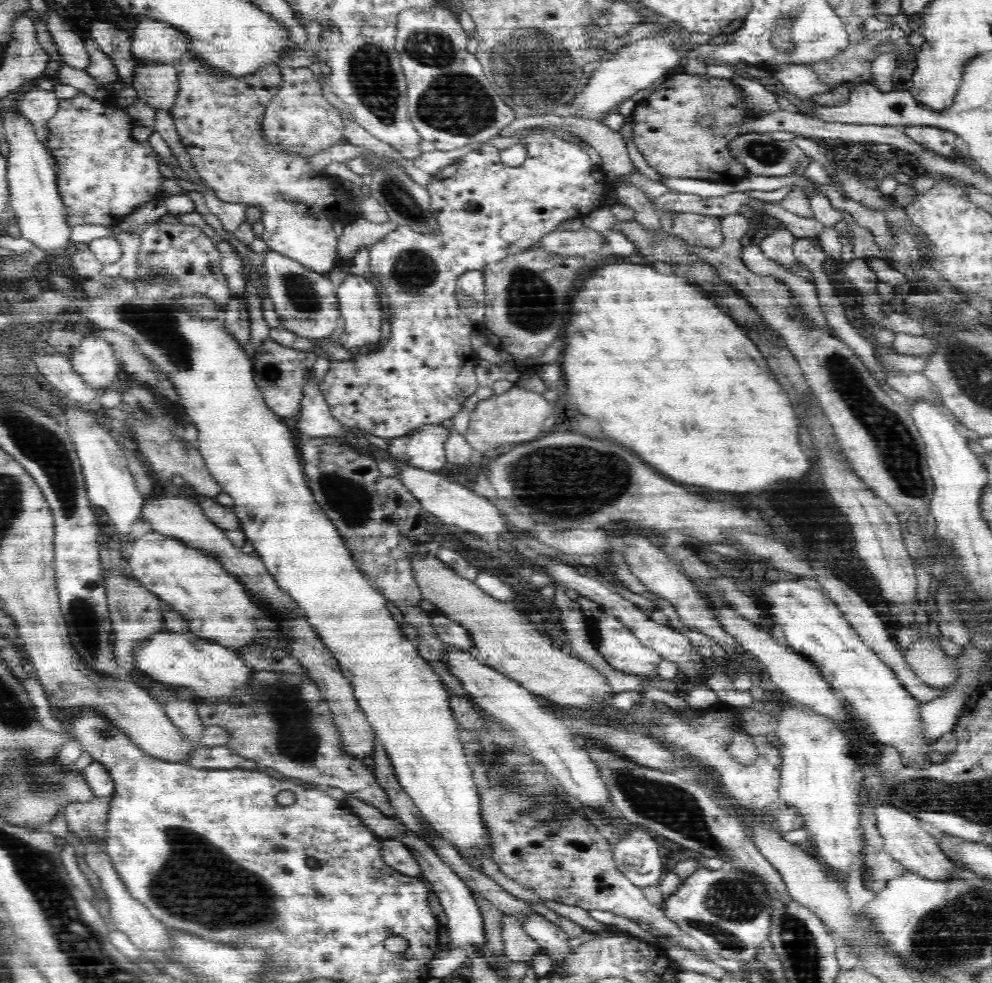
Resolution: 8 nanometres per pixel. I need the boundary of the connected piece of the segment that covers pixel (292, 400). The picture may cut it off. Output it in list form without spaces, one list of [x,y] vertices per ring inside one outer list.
[[[270,336],[263,339],[262,344],[256,348],[252,359],[254,380],[262,391],[266,405],[280,418],[295,418],[300,412],[300,398],[302,398],[302,382],[306,376],[306,370],[313,366],[316,360],[312,350],[302,352],[286,348],[278,342],[274,342]]]

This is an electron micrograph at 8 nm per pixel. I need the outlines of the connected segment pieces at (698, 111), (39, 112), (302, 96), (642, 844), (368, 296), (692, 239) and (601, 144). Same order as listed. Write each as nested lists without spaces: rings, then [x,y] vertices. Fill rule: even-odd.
[[[677,72],[666,77],[656,90],[637,102],[638,111],[629,116],[633,142],[647,163],[663,176],[701,178],[714,183],[734,186],[754,175],[742,161],[734,158],[732,144],[748,133],[750,122],[766,112],[753,110],[745,87],[733,78],[716,78],[708,74]],[[710,114],[715,123],[708,128],[697,124],[696,116]]]
[[[32,87],[17,102],[21,110],[32,122],[40,126],[54,114],[58,104],[58,97],[52,91],[43,90],[40,87]]]
[[[308,67],[282,68],[284,82],[265,110],[265,130],[274,143],[292,146],[302,154],[316,154],[338,144],[343,136],[343,123],[338,110],[322,94],[320,83]]]
[[[640,825],[614,843],[612,857],[617,867],[638,887],[656,886],[663,878],[658,844],[652,834]]]
[[[348,274],[336,288],[341,317],[344,318],[344,334],[340,340],[346,349],[372,345],[381,341],[381,299],[378,288],[364,276]]]
[[[676,213],[673,232],[685,238],[692,246],[703,246],[710,250],[720,248],[725,241],[719,217],[696,213]]]
[[[551,113],[540,114],[540,115],[527,115],[521,118],[515,118],[514,122],[510,126],[506,126],[504,130],[500,130],[498,133],[502,137],[510,137],[512,133],[518,133],[519,130],[524,128],[532,128],[534,126],[552,126],[556,128],[557,132],[560,132],[561,136],[575,136],[575,130],[577,134],[581,134],[581,138],[585,139],[585,142],[594,147],[594,150],[601,156],[600,169],[608,178],[616,177],[616,174],[626,174],[626,172],[640,172],[640,170],[634,165],[634,162],[630,159],[628,151],[626,150],[626,141],[622,137],[622,134],[616,132],[602,124],[602,121],[598,119],[580,118],[578,116],[557,116]]]

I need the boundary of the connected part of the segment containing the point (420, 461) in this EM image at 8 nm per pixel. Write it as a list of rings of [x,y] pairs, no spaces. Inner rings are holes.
[[[440,423],[424,425],[391,440],[389,451],[399,460],[409,460],[424,470],[448,471],[445,446],[453,432]]]

